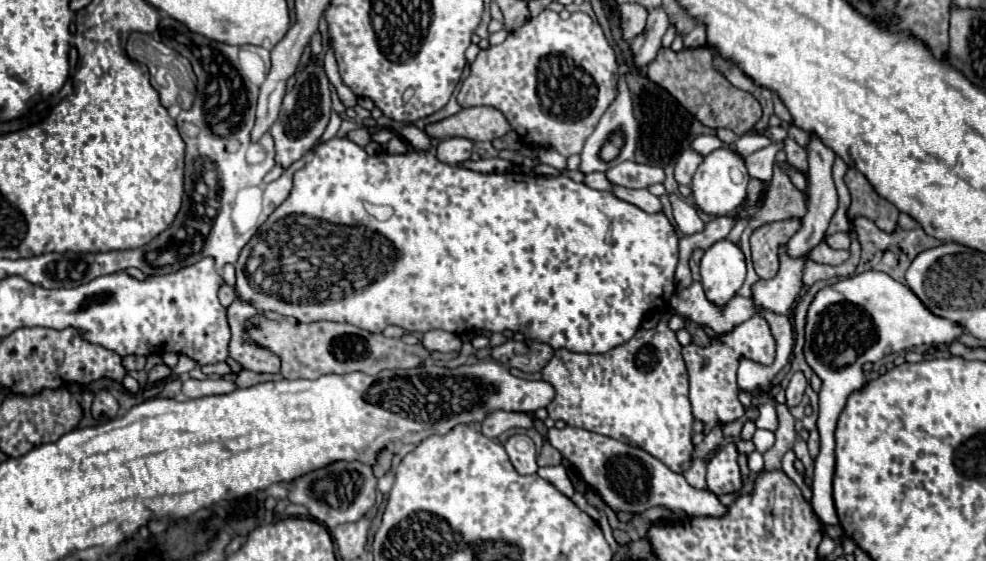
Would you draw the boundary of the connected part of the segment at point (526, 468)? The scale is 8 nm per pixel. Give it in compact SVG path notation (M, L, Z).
M513 435L505 443L505 451L519 475L537 473L537 451L527 435Z

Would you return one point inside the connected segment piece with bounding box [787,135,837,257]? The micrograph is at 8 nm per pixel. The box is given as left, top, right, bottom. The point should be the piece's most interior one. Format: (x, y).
(822, 196)

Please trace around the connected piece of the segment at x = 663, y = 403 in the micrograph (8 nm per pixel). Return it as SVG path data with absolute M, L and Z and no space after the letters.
M663 315L657 327L645 331L639 329L627 343L599 355L573 353L567 349L557 349L553 359L545 365L543 381L555 387L555 399L547 405L549 417L553 421L563 419L571 427L581 427L595 431L617 441L629 441L663 461L671 471L685 473L693 461L693 413L689 403L689 379L685 361L681 357L681 345L675 331L669 329L671 315Z

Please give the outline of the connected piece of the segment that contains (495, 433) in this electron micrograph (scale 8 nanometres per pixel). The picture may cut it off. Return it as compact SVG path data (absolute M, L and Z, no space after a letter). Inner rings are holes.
M491 411L485 415L485 421L481 423L481 431L491 437L497 439L501 433L505 433L511 427L523 427L529 429L531 427L531 417L525 413L511 413L511 411Z

